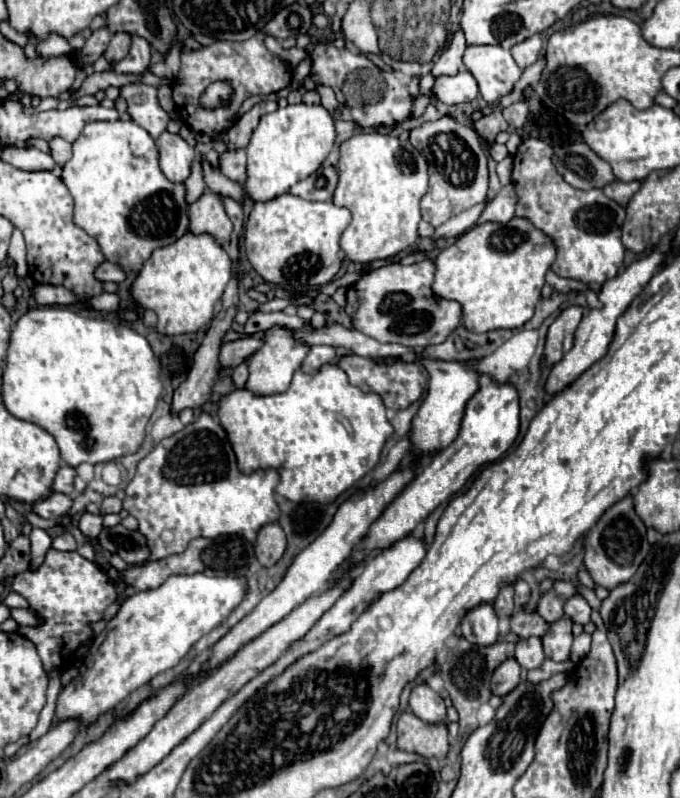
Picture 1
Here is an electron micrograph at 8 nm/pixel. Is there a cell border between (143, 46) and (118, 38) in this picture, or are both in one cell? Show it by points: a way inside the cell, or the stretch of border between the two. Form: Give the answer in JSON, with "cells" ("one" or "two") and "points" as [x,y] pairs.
{"cells":"two","points":[[111,66],[117,64],[119,61],[122,61],[123,59],[125,59],[125,57],[127,57],[132,45],[133,37]]}

